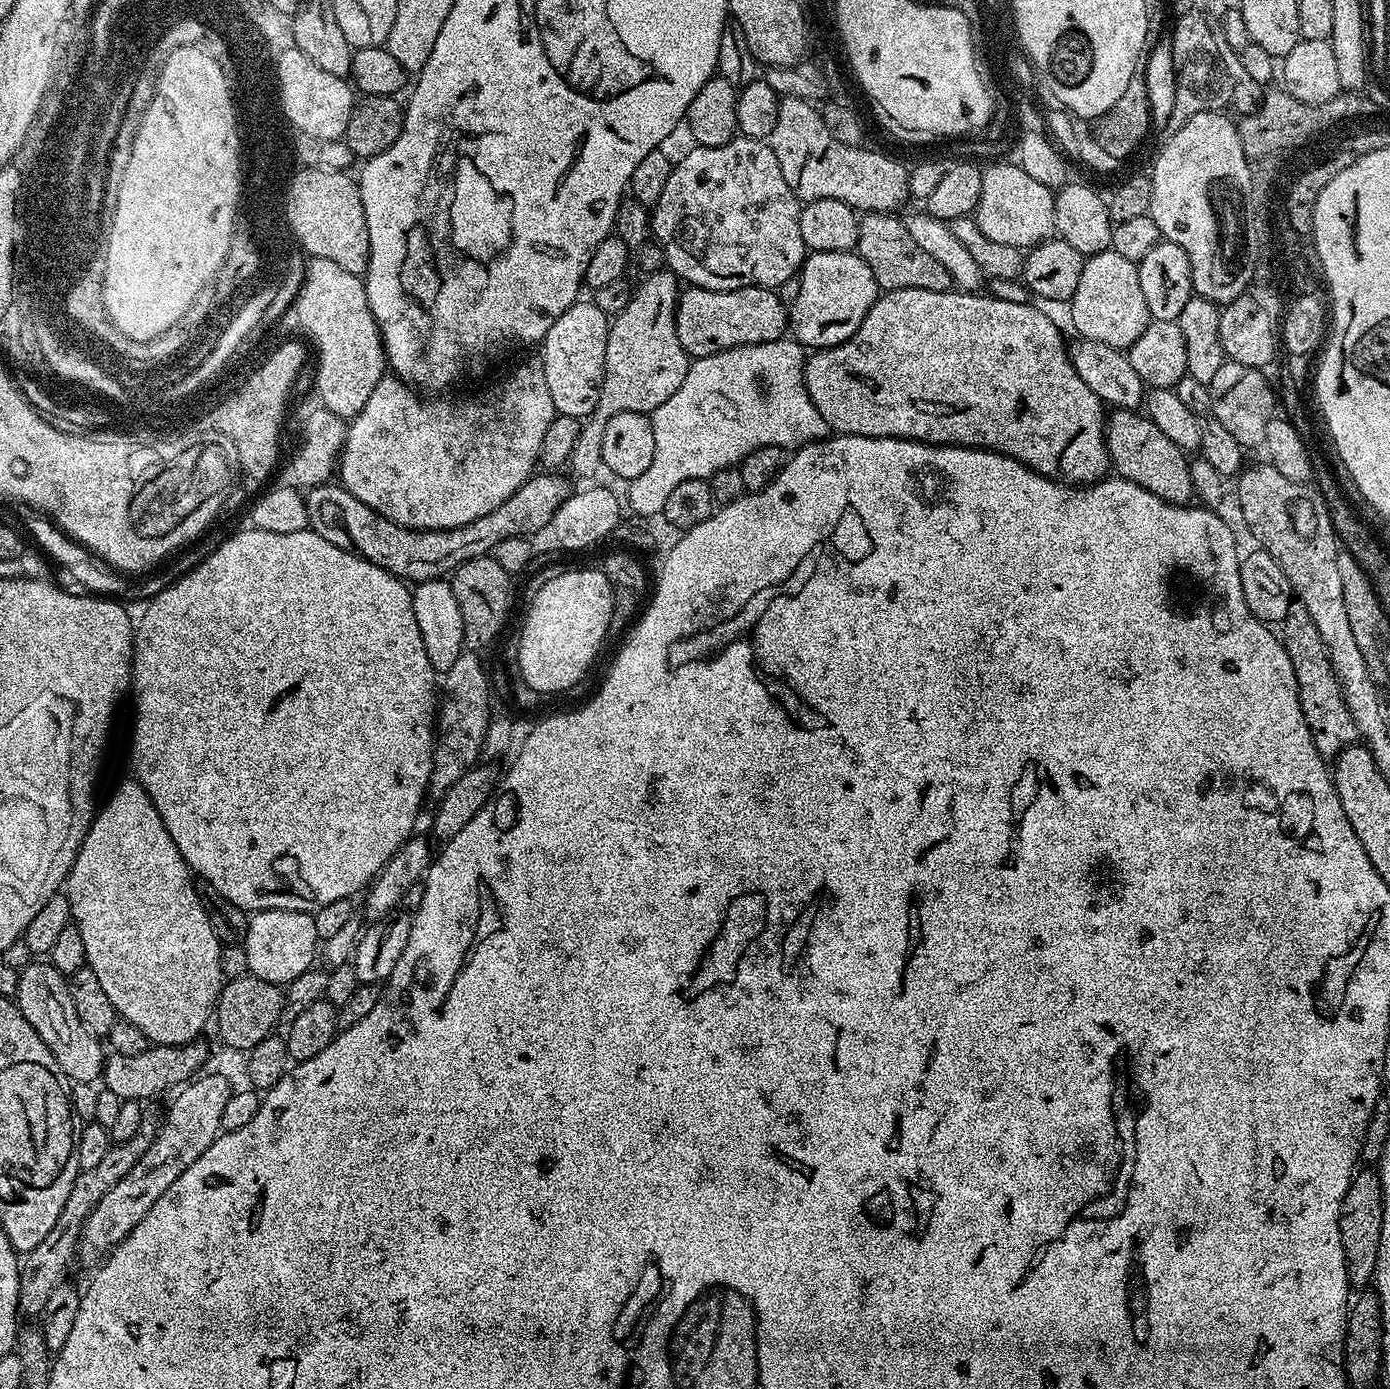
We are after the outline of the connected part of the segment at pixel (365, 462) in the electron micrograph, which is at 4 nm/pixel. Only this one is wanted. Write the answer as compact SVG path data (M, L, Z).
M538 362L518 365L505 380L477 396L465 400L440 399L444 398L425 398L399 376L386 374L374 386L370 402L352 417L340 452L338 480L342 487L387 520L407 528L466 526L502 506L533 475L532 467L537 467L542 450L542 437L557 415L546 387L544 368Z

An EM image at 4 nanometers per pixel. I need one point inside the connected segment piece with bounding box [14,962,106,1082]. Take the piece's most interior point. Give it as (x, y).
(43, 996)

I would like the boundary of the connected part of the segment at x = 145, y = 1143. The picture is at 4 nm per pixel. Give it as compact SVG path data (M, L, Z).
M148 1106L144 1108L142 1114L142 1126L138 1130L138 1134L134 1134L134 1138L130 1138L121 1144L113 1143L109 1148L106 1158L102 1158L102 1162L98 1162L98 1166L94 1166L94 1170L86 1170L77 1175L75 1182L70 1190L70 1198L66 1198L66 1206L62 1206L62 1214L58 1214L58 1222L54 1222L54 1230L50 1230L50 1234L46 1234L46 1238L42 1238L42 1242L38 1242L38 1246L34 1246L34 1250L30 1250L23 1257L20 1266L20 1285L18 1286L18 1309L28 1316L36 1316L39 1312L44 1312L48 1308L48 1303L56 1296L56 1291L60 1288L60 1283L64 1280L64 1275L68 1272L68 1267L75 1261L78 1256L80 1246L80 1229L84 1227L86 1218L94 1210L94 1206L98 1206L98 1202L102 1198L102 1194L106 1194L106 1190L110 1190L110 1186L114 1186L114 1182L118 1182L122 1178L126 1178L126 1174L130 1174L130 1170L134 1170L134 1166L142 1158L142 1154L146 1154L148 1147L154 1142L157 1132L160 1130L162 1123L161 1113L155 1112Z

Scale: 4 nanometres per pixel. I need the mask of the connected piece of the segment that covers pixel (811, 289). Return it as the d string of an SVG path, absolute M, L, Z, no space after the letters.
M855 251L813 252L805 255L798 275L798 298L794 298L790 305L790 332L794 339L808 350L833 348L848 341L858 330L858 326L862 326L870 306L874 306L877 296L882 292L876 285L874 274L870 274L870 266L866 266L864 259Z

